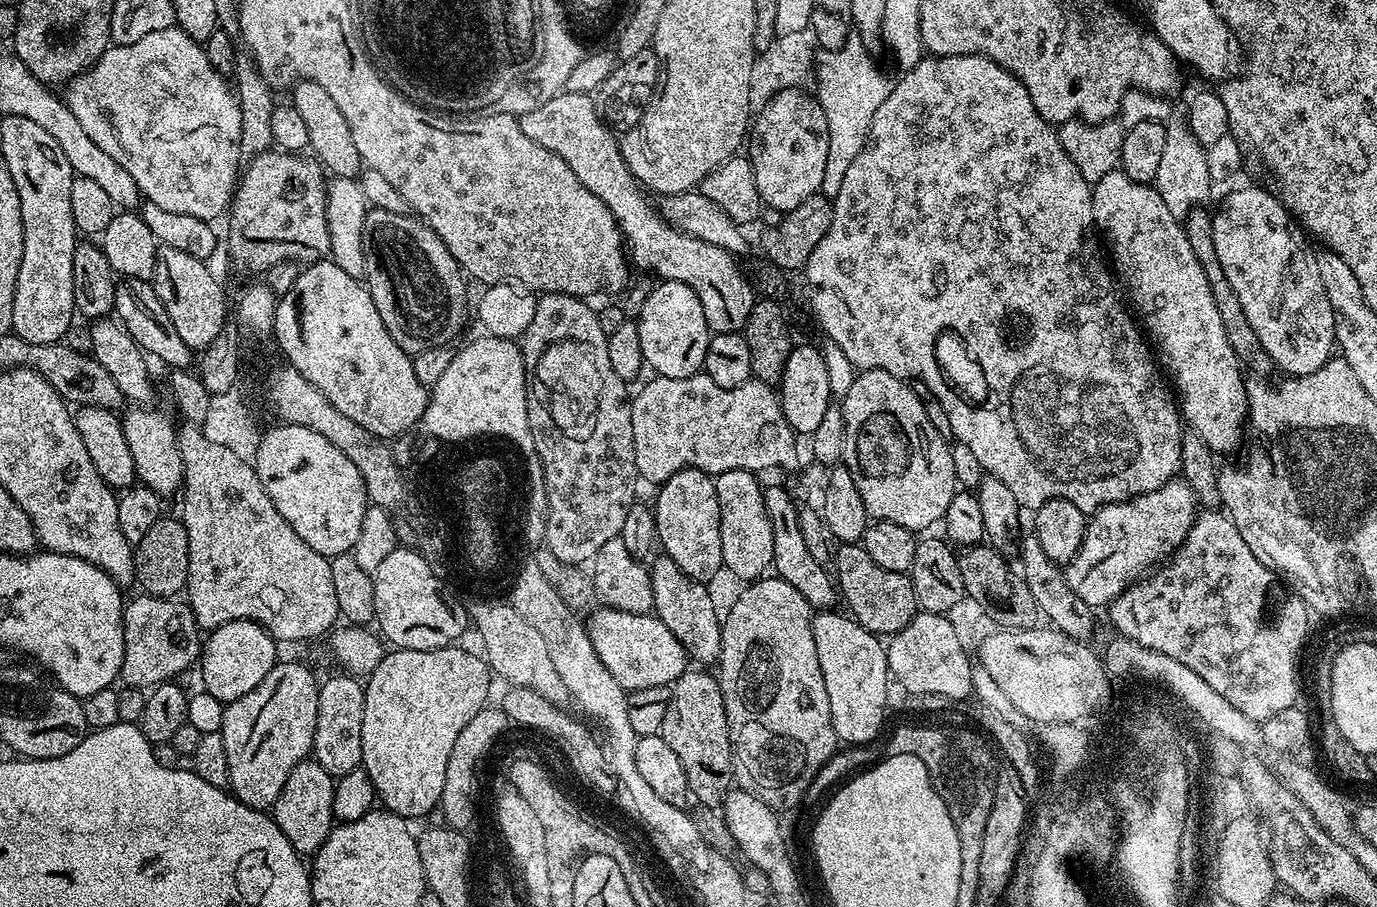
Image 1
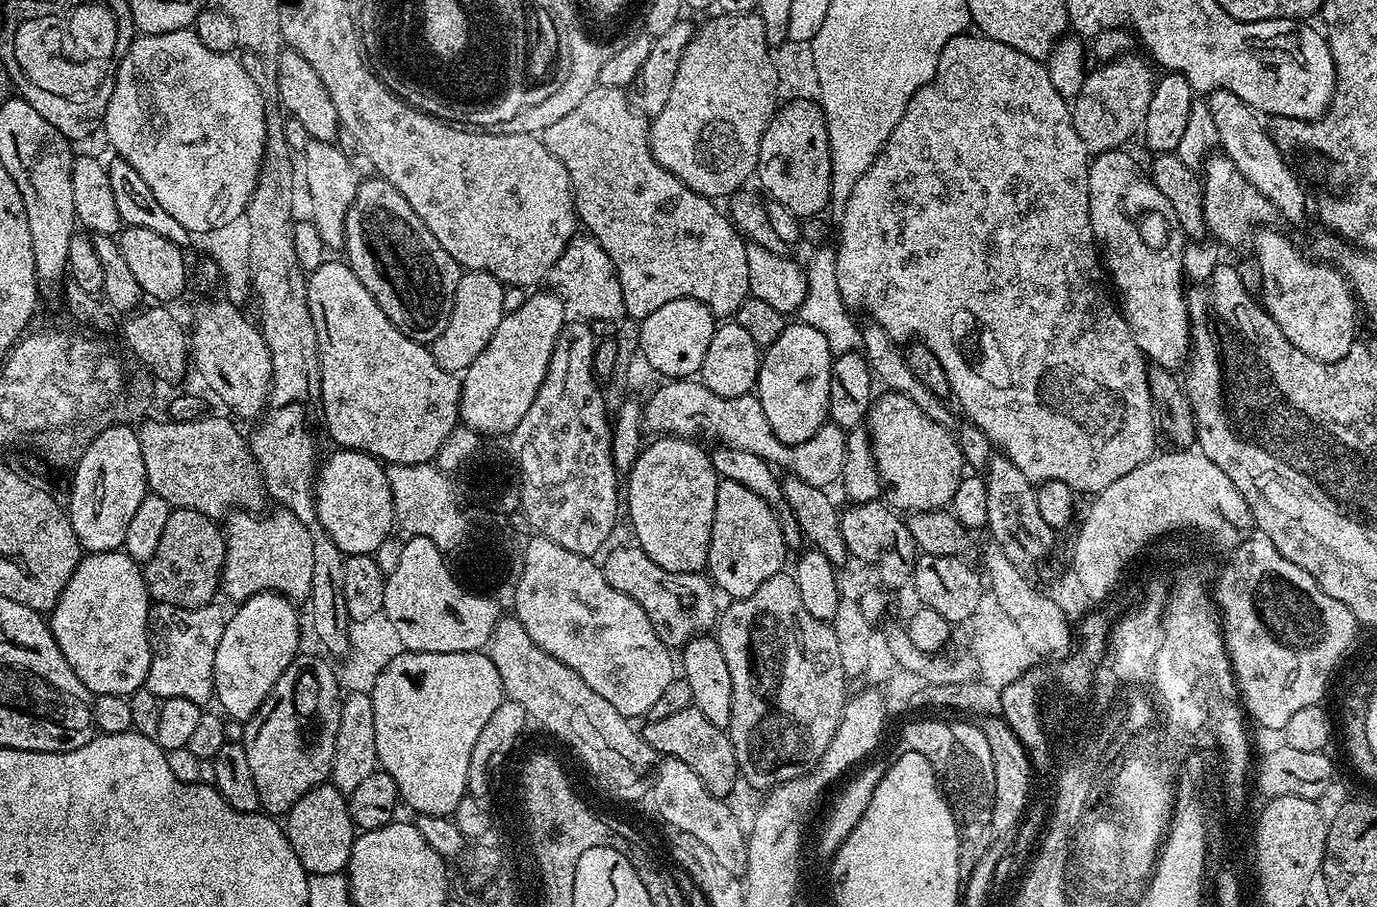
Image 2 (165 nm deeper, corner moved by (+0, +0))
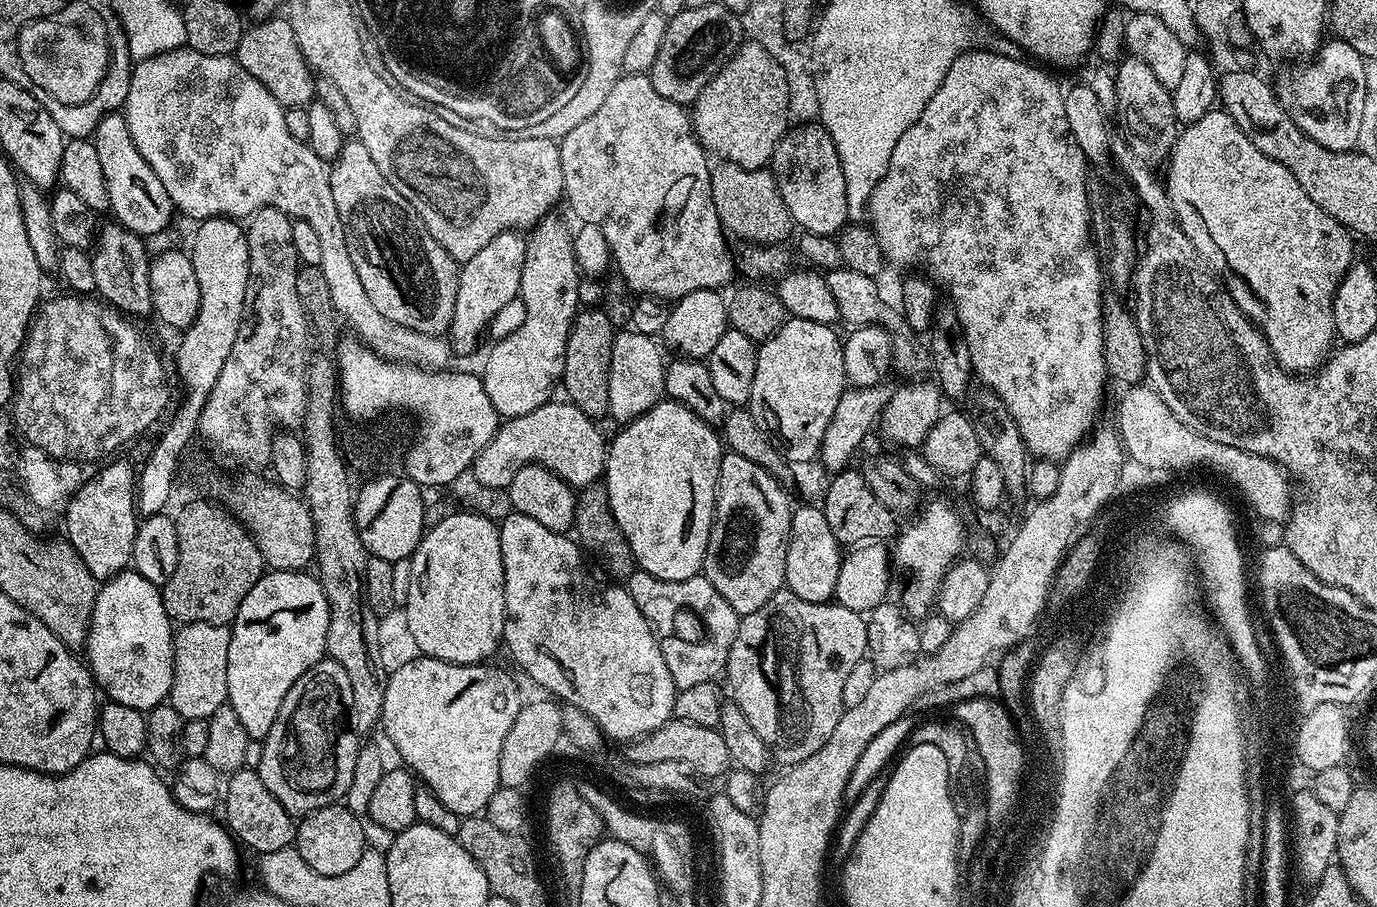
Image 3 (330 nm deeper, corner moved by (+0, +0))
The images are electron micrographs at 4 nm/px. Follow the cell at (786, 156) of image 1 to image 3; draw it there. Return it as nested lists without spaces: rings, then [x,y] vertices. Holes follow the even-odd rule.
[[[819,123],[789,127],[778,142],[770,161],[776,189],[790,210],[793,225],[810,235],[835,237],[849,223],[846,204],[846,178],[842,178],[842,166],[838,162],[838,150],[830,134]]]

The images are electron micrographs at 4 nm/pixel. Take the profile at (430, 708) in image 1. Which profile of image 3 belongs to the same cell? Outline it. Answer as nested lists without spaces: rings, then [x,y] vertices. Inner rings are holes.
[[[420,654],[415,660],[394,670],[384,681],[386,686],[386,698],[383,702],[382,732],[392,739],[392,744],[396,747],[396,752],[401,756],[403,763],[418,777],[419,783],[423,787],[434,790],[438,794],[438,799],[449,808],[454,810],[454,814],[459,816],[478,816],[487,809],[490,798],[500,786],[500,774],[498,772],[498,758],[502,754],[502,744],[506,742],[506,736],[510,734],[510,728],[514,726],[514,718],[518,718],[522,707],[520,700],[520,688],[516,685],[516,680],[508,672],[503,672],[500,668],[491,668],[491,663],[483,664],[451,664],[445,660],[435,660],[433,656]]]

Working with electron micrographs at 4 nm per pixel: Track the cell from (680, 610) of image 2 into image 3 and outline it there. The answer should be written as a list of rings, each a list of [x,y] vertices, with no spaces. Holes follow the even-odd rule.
[[[637,570],[627,577],[626,587],[634,606],[642,610],[656,635],[662,658],[666,658],[666,670],[670,670],[677,689],[716,680],[719,672],[721,675],[727,669],[730,646],[742,617],[703,574],[685,580],[663,580]]]

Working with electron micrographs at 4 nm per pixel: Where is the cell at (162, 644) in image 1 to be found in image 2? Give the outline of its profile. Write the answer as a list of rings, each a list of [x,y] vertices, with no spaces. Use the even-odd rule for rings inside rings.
[[[153,603],[148,613],[148,634],[152,641],[152,657],[150,658],[150,670],[148,671],[147,688],[154,695],[159,696],[161,701],[170,698],[190,698],[190,702],[204,706],[207,700],[211,701],[214,696],[214,654],[218,654],[218,642],[222,642],[222,630],[226,623],[226,612],[219,608],[219,603],[207,604],[204,608],[183,608],[182,606],[170,606],[169,604]]]

